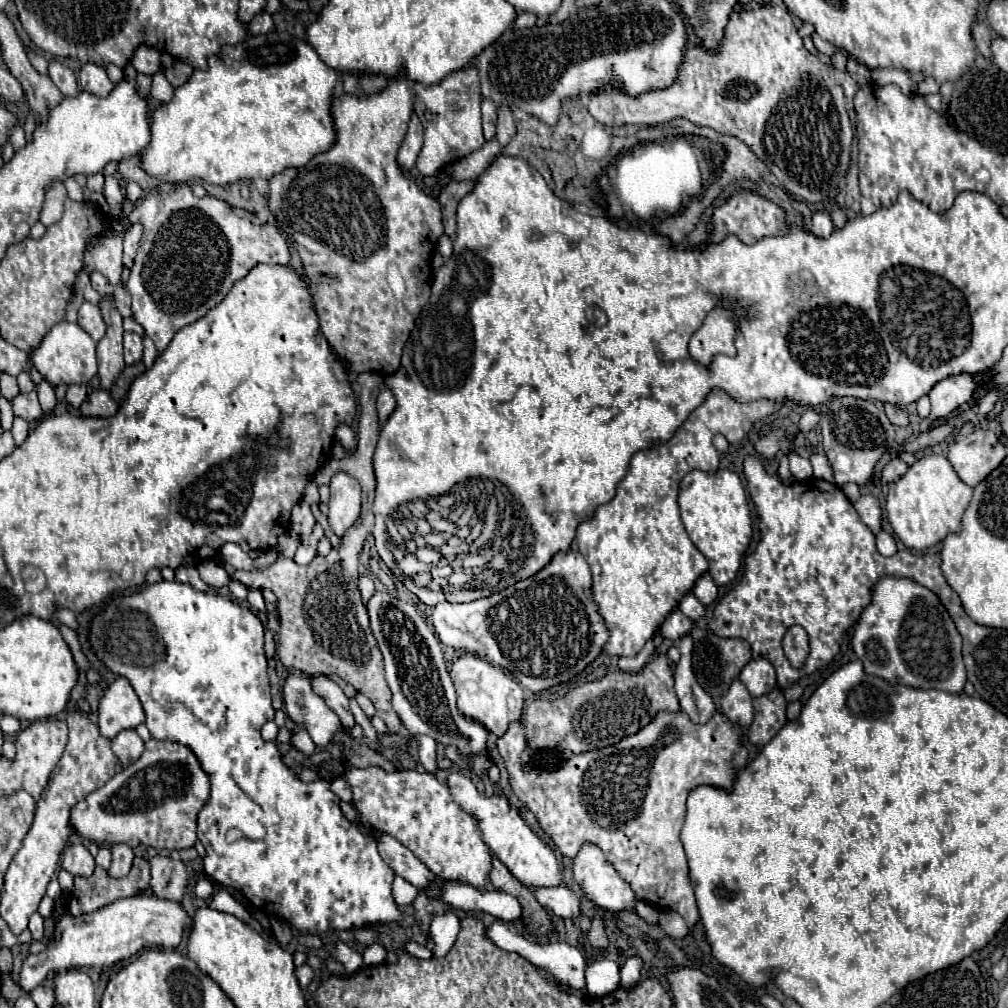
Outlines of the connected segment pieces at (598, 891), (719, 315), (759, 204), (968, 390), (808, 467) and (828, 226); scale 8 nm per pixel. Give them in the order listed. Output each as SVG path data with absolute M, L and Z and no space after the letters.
M584 844L572 864L574 880L584 888L594 906L610 912L620 912L636 906L636 896L626 880L608 862L606 854L596 844Z
M716 306L702 322L702 326L690 338L690 354L700 364L710 364L712 356L736 354L734 348L734 318L732 314Z
M740 192L734 194L724 206L716 208L710 220L710 238L708 242L720 242L724 240L728 234L736 234L742 242L752 244L764 236L778 236L784 234L788 230L786 222L784 222L784 210L778 208L776 204L752 194L752 192Z
M954 374L944 378L928 394L932 402L932 416L946 418L958 406L966 404L972 398L974 390L976 390L976 382L970 374Z
M790 452L790 470L796 480L810 480L812 478L812 464L808 458L802 458Z
M814 212L812 214L812 232L818 236L828 236L834 230L832 216L828 212Z

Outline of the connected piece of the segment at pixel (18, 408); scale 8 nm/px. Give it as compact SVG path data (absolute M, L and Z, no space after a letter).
M28 392L28 394L18 394L14 400L10 400L12 404L12 412L14 416L20 416L28 422L32 420L40 420L44 414L40 410L40 404L38 404L38 396L36 392Z

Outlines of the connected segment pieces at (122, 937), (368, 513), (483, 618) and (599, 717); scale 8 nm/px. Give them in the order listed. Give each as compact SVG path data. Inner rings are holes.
M136 894L130 898L122 898L104 906L98 912L84 916L62 916L56 924L54 942L46 946L40 954L30 954L20 972L22 990L36 988L48 972L66 970L66 968L82 968L82 966L110 966L118 960L132 958L146 946L154 948L176 948L192 928L194 918L184 910L180 902L162 900L150 894Z
M374 372L358 374L360 384L360 424L358 424L358 450L354 456L344 460L328 460L324 468L317 471L315 478L319 485L330 481L338 470L354 476L362 486L362 512L360 518L348 528L340 538L340 546L332 548L328 556L316 554L314 560L306 566L296 564L290 558L278 556L278 560L266 570L236 570L232 578L240 580L248 588L270 588L277 598L277 611L280 620L280 634L277 638L276 655L282 664L290 670L300 670L310 676L328 676L338 674L342 680L352 684L358 692L368 696L388 728L388 734L398 734L402 722L392 708L390 686L384 678L382 654L374 642L374 636L368 626L366 606L358 592L358 554L370 528L374 524L372 502L376 490L374 476L374 450L380 436L380 424L376 414L376 396L380 392L382 376ZM321 472L321 473L320 473Z
M576 550L556 554L538 574L488 598L468 604L442 602L434 606L430 622L444 646L468 650L508 670L532 692L558 686L580 674L602 654L610 638L592 596L590 568Z
M662 654L648 662L640 672L608 672L604 678L574 688L558 700L534 700L524 712L526 738L532 750L562 748L572 754L600 750L618 744L622 738L648 726L658 712L678 712L680 704L674 694L674 678L668 658Z

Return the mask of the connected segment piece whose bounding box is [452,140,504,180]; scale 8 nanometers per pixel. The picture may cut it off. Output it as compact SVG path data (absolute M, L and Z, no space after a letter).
M498 140L486 142L480 150L460 158L454 164L452 178L454 180L476 180L476 178L480 178L488 170L488 166L492 164L492 160L502 152L502 148L504 146Z

